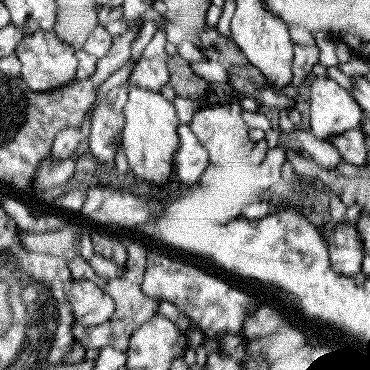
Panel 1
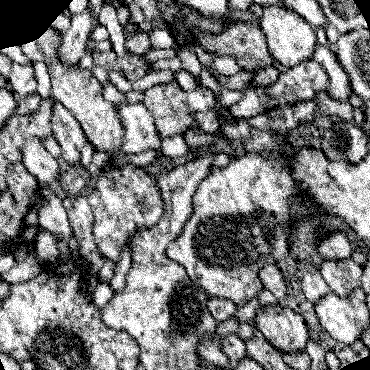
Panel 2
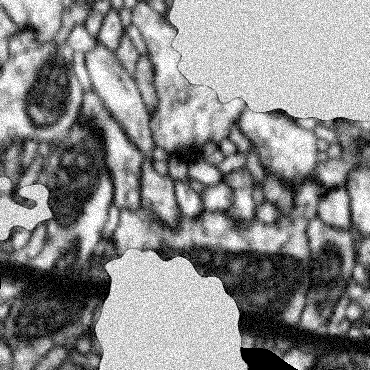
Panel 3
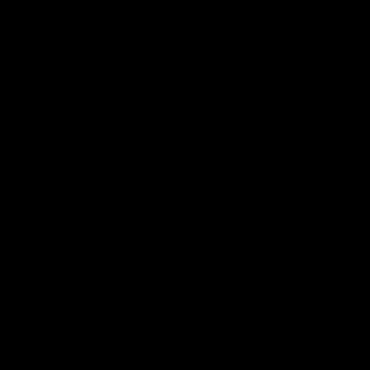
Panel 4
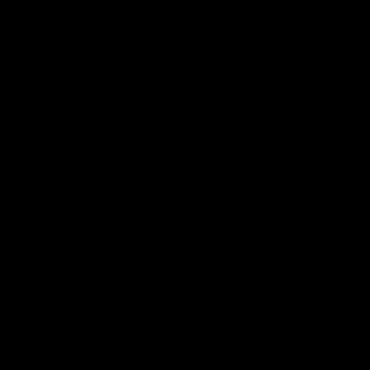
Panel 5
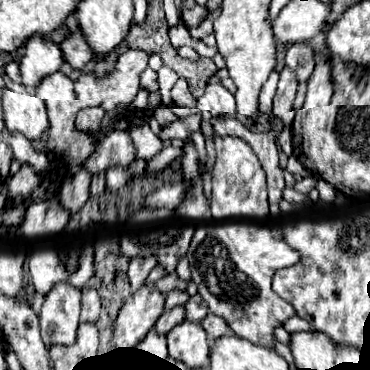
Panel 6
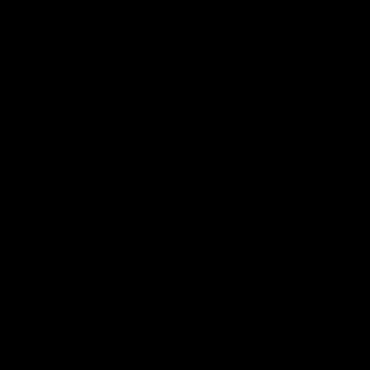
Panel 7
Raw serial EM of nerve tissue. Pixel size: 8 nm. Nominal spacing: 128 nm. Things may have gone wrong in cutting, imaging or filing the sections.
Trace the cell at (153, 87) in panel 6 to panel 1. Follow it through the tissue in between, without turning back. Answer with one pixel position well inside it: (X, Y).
(214, 73)

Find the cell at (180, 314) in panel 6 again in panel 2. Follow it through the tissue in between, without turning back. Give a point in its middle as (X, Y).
(258, 349)

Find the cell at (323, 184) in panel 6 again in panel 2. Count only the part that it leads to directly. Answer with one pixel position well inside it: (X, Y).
(23, 271)

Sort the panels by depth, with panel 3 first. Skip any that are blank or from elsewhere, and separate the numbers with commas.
3, 1, 2, 6

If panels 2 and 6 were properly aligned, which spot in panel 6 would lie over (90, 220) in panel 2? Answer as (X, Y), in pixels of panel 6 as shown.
(268, 193)

